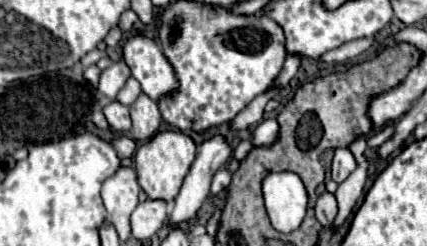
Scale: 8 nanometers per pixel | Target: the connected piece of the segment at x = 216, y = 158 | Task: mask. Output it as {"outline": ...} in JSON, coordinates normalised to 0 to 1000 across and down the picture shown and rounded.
{"outline":[[[499,553],[480,569],[466,593],[461,642],[433,715],[433,740],[424,756],[424,780],[410,805],[405,862],[396,870],[396,911],[419,919],[424,902],[438,902],[457,886],[461,854],[475,837],[475,821],[489,797],[489,756],[499,732],[499,707],[527,675],[541,642],[541,593],[527,569],[527,553]]]}

